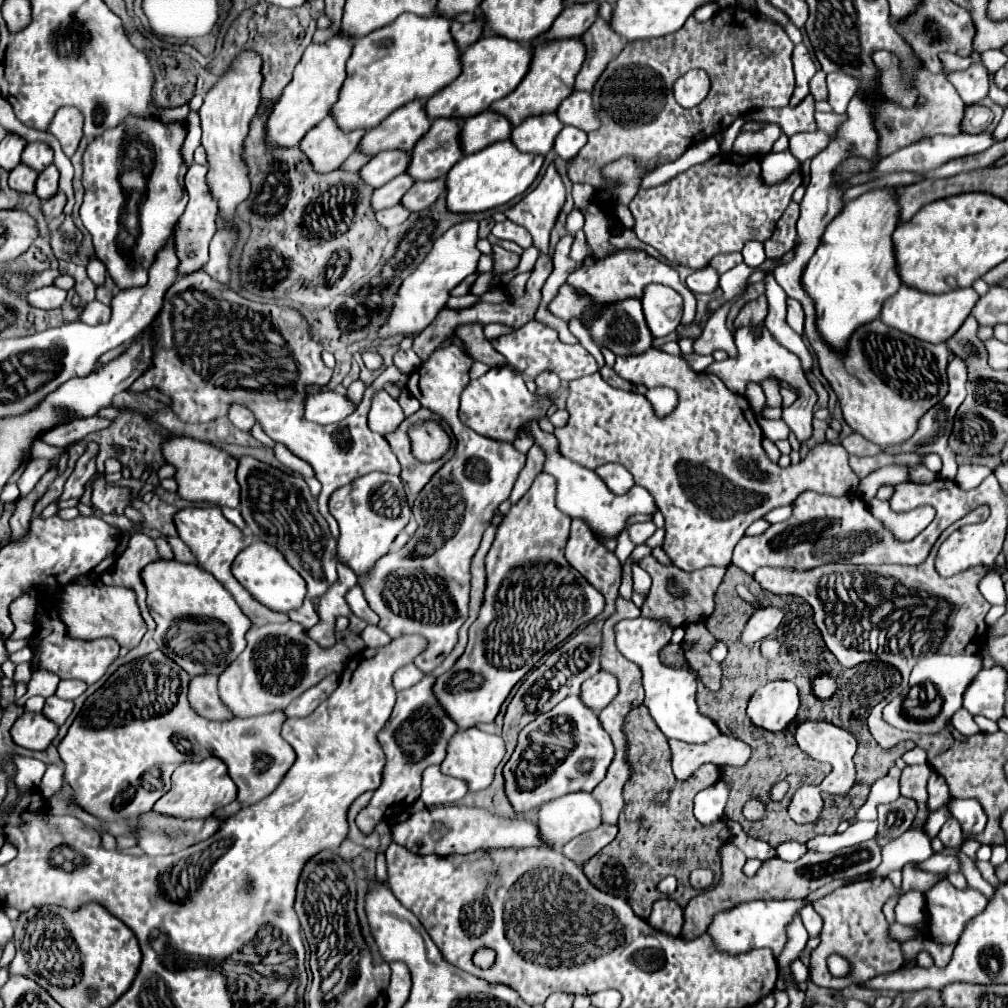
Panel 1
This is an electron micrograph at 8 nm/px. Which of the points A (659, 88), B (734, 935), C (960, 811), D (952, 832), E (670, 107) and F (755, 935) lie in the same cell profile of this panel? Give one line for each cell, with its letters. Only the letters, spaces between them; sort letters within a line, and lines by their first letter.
A E
B F
C
D

